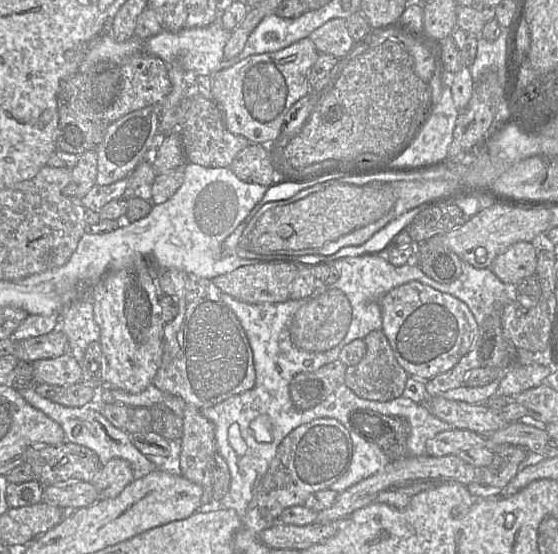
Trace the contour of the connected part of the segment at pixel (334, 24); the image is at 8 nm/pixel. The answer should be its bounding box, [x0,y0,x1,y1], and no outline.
[309,18,358,58]

